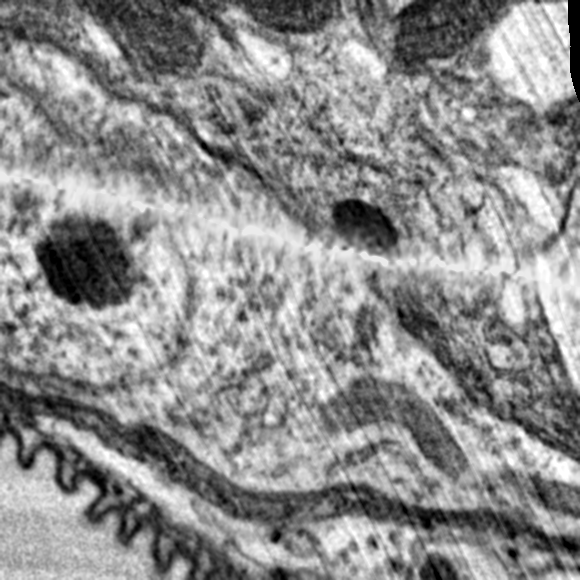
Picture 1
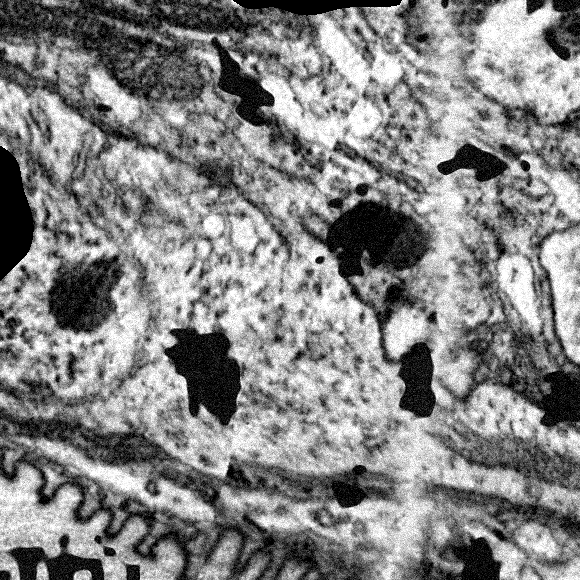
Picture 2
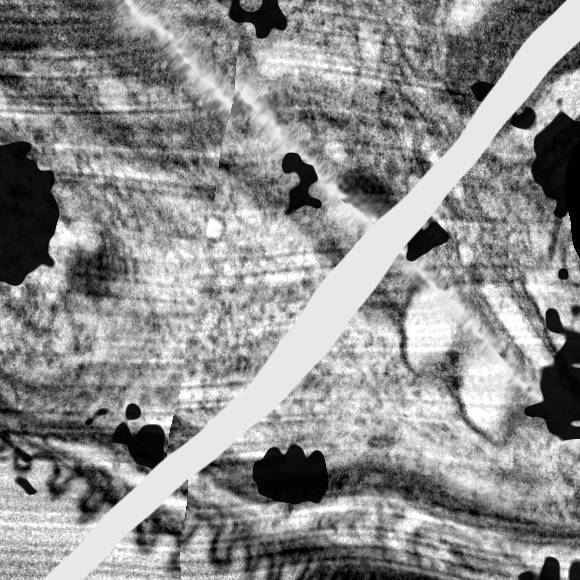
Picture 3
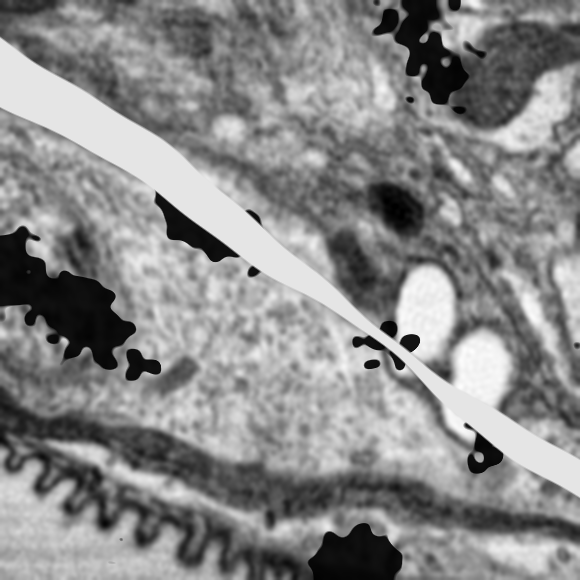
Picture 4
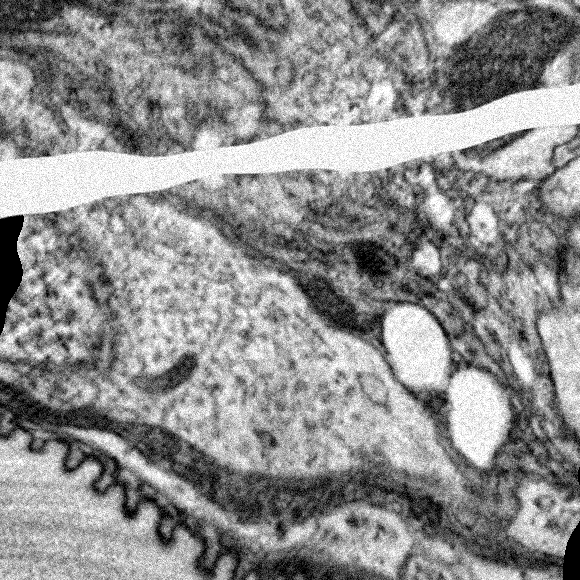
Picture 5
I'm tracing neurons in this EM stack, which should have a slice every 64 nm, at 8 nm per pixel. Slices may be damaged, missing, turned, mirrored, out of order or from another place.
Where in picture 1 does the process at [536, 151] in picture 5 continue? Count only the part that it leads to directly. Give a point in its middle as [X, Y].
[547, 52]

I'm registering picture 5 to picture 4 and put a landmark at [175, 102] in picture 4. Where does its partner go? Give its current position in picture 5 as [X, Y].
[163, 109]

